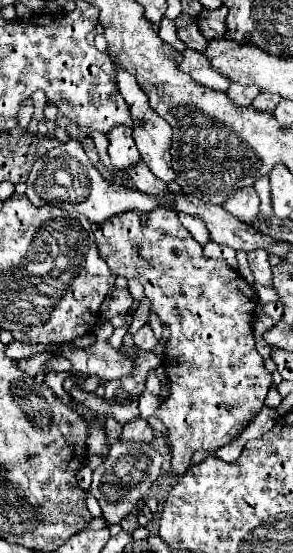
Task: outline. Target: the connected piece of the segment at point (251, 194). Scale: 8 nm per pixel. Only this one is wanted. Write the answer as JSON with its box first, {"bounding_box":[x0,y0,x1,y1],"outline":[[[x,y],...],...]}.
{"bounding_box":[222,186,260,224],"outline":[[[248,186],[248,188],[238,190],[226,202],[222,202],[222,208],[226,212],[230,212],[232,216],[236,216],[240,222],[250,224],[258,216],[258,204],[260,204],[260,198],[258,198],[254,186]]]}

